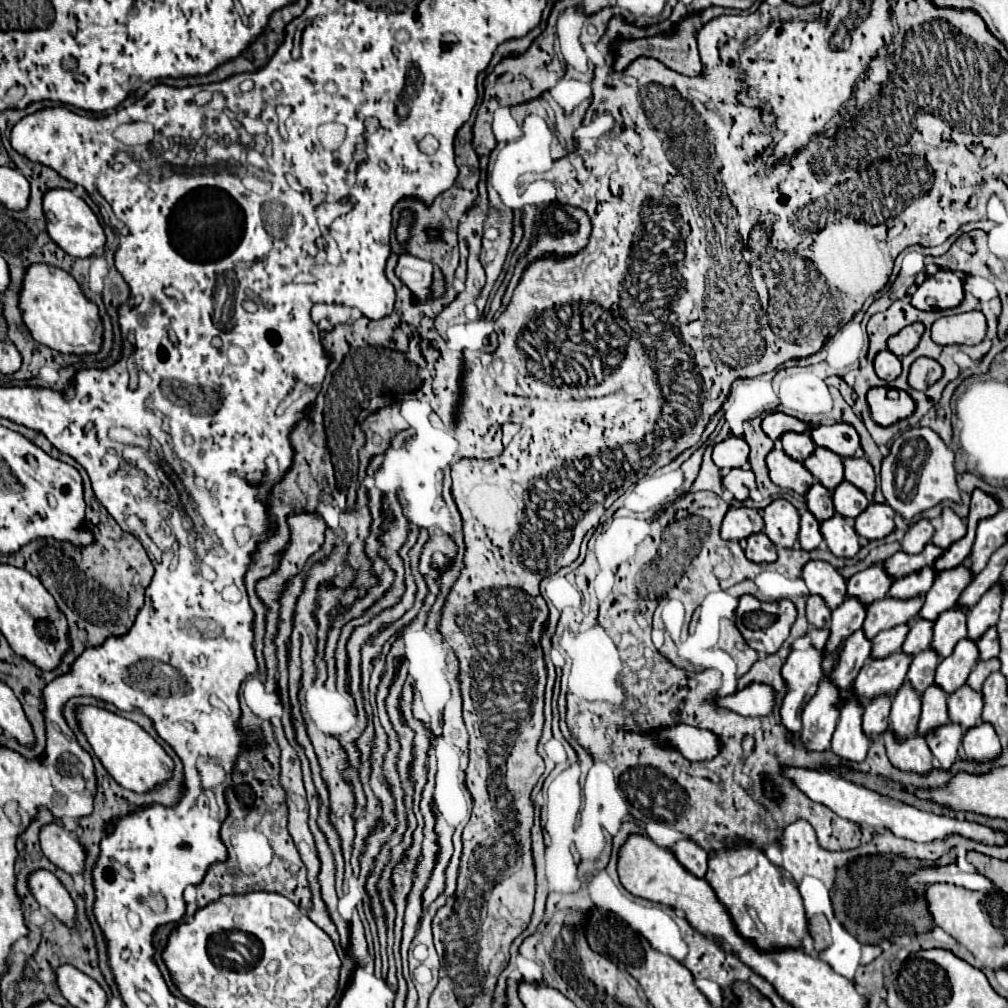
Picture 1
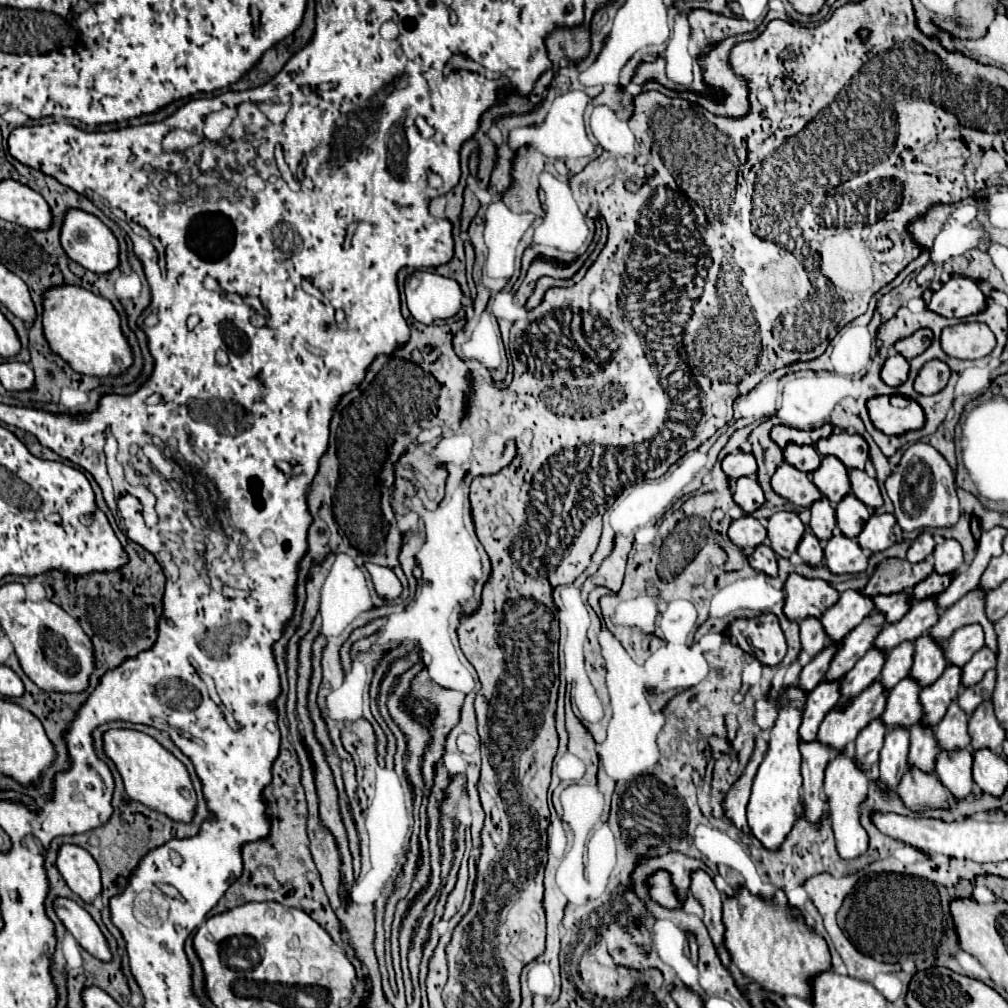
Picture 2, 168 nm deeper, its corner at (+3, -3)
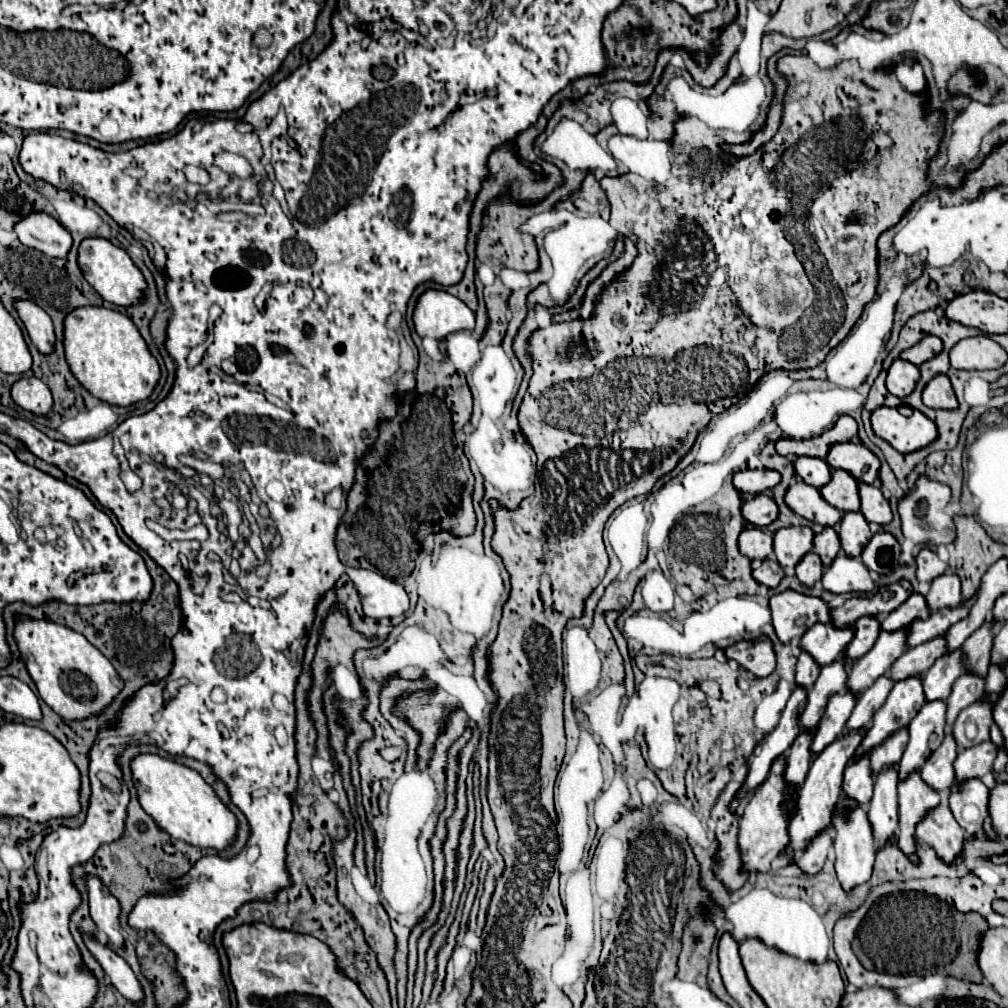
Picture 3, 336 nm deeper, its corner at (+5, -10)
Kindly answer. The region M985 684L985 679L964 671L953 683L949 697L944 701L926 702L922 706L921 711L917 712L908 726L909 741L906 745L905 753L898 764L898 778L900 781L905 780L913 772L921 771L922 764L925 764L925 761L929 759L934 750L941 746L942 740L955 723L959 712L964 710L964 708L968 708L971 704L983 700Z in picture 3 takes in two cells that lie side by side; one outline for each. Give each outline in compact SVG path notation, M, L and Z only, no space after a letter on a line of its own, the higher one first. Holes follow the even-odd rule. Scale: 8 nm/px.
M964 671L961 676L957 677L951 693L945 701L946 705L946 729L949 731L956 721L957 715L964 708L971 704L983 700L985 679L975 676L970 672Z
M945 701L926 702L908 726L909 741L898 764L898 778L905 780L913 772L920 772L922 764L942 744L946 729Z

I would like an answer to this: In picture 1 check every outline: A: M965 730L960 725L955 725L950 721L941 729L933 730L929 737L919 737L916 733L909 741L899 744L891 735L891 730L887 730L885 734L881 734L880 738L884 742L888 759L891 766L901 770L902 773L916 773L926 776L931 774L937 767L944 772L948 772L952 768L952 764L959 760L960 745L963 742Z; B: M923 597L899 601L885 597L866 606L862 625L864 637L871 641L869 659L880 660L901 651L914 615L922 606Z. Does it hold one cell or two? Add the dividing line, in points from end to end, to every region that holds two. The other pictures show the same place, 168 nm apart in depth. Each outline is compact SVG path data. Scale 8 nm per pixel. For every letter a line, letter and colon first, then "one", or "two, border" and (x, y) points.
A: two, border (925, 737), (925, 741), (937, 766)
B: two, border (908, 624), (901, 623), (888, 629), (882, 629), (871, 641)

